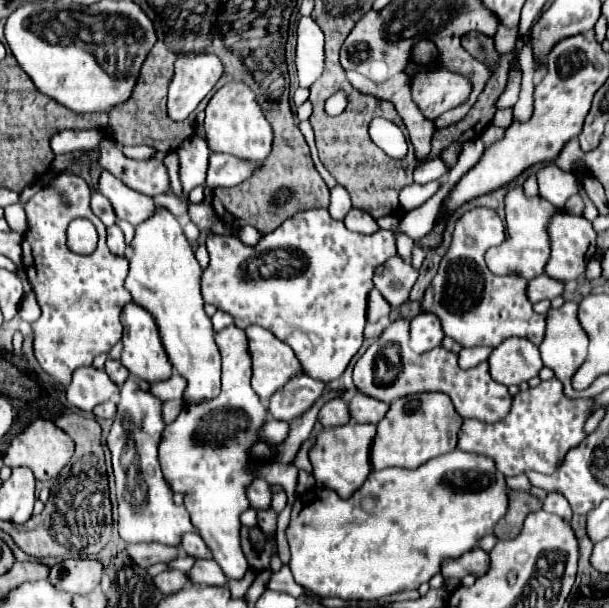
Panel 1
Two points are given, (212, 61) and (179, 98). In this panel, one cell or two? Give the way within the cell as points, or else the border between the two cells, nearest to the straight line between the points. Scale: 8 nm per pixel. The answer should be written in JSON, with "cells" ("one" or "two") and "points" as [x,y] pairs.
{"cells":"one","points":[[200,83]]}

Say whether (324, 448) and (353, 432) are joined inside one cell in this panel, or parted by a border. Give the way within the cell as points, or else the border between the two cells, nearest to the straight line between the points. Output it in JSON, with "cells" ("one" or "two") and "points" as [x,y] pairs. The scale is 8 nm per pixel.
{"cells":"one","points":[[344,451]]}

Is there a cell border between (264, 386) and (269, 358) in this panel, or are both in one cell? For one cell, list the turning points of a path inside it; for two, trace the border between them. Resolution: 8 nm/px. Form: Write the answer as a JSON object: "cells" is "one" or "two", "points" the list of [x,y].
{"cells":"one","points":[[267,372]]}

